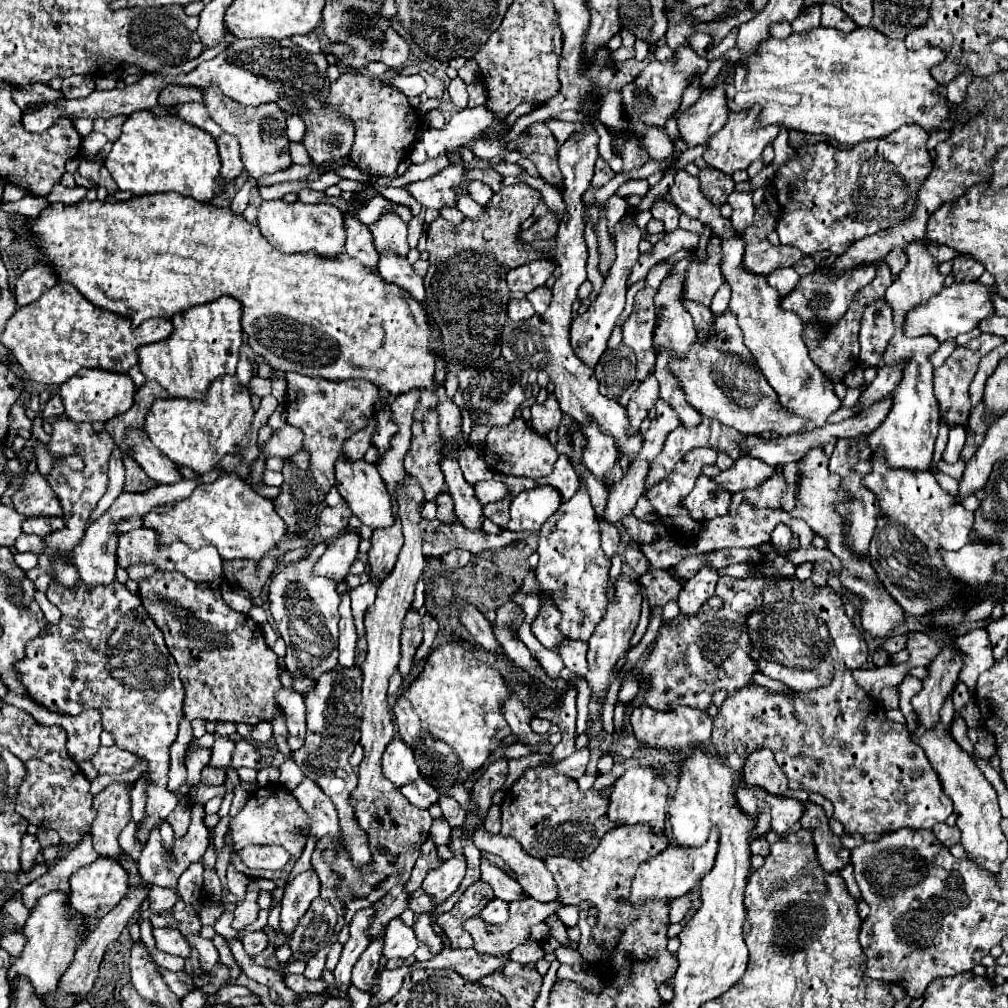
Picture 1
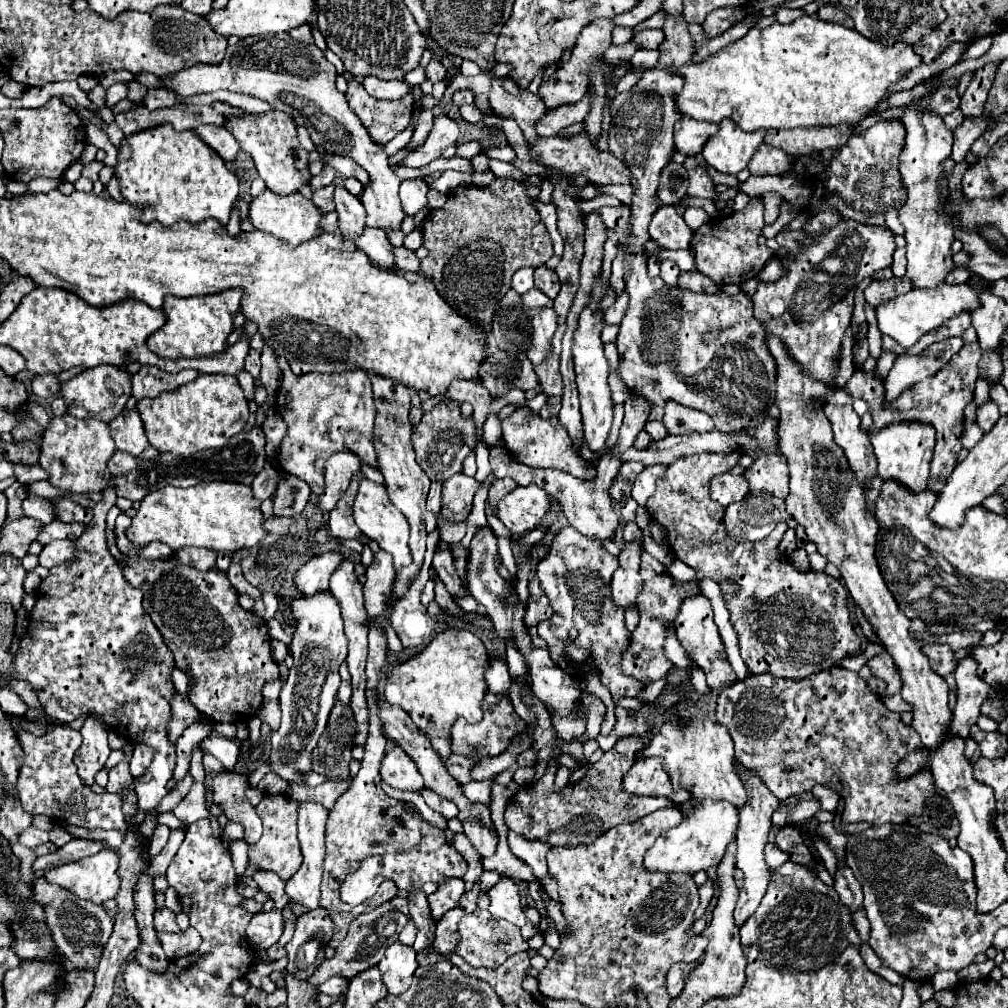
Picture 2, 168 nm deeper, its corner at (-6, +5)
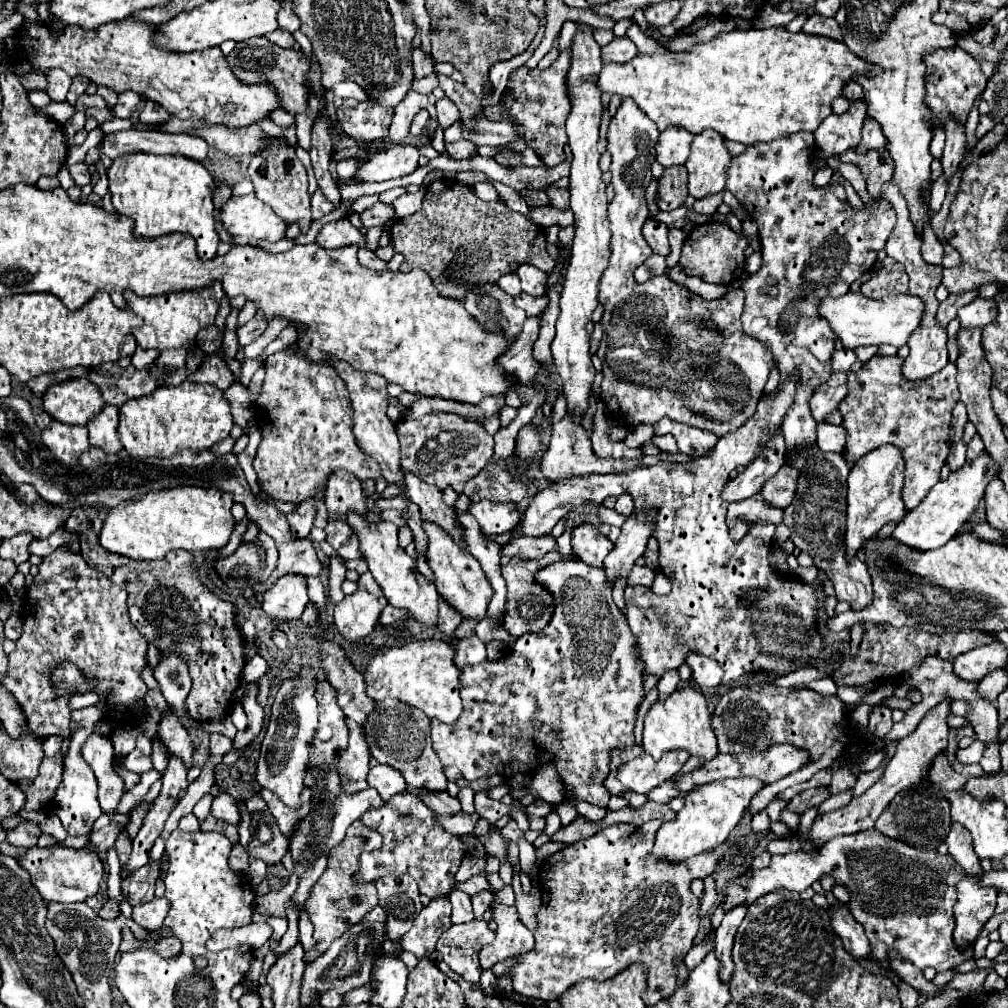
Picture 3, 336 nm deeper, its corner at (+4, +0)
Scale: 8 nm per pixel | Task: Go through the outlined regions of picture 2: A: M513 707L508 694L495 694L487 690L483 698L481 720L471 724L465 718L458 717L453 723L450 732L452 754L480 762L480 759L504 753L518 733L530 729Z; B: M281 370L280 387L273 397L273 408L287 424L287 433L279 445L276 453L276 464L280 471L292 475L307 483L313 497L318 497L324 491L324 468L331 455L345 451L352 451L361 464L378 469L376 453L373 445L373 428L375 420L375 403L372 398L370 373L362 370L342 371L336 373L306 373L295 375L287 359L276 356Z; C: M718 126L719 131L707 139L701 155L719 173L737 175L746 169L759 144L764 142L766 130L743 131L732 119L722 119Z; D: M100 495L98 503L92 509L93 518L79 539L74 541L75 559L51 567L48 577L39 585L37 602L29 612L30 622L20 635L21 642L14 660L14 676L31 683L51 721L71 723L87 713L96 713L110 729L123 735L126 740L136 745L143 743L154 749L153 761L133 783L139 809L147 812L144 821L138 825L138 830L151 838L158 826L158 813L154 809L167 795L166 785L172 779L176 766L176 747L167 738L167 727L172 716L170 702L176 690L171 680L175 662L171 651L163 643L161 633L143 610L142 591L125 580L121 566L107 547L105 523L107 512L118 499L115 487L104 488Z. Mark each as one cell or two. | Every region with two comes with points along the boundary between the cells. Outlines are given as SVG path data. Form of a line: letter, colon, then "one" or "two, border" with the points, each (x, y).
A: one
B: one
C: one
D: one

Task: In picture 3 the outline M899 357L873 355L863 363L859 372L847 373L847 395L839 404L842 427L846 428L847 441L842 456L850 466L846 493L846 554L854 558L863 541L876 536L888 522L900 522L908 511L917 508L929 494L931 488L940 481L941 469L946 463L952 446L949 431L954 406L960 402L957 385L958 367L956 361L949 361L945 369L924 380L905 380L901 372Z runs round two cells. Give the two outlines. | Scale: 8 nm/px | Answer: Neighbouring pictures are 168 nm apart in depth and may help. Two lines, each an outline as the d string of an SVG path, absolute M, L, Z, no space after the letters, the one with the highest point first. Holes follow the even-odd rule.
M873 355L863 363L859 372L847 373L847 395L839 404L842 427L846 428L847 441L842 456L850 467L864 454L875 448L891 445L901 448L905 460L905 483L902 486L902 500L906 511L917 508L940 481L941 469L946 463L952 446L949 431L954 406L960 402L957 385L958 367L956 361L949 361L945 369L924 380L905 380L901 372L899 357Z
M893 444L875 448L850 467L847 478L845 534L848 559L854 558L863 541L876 536L882 526L888 522L900 522L905 517L907 511L905 501L902 500L905 468L901 448Z

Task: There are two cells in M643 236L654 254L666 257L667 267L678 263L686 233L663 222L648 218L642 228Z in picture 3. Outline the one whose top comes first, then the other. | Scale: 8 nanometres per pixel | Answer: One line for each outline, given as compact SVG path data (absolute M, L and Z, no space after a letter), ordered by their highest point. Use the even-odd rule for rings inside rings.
M648 218L642 228L643 236L654 254L666 257L669 255L670 244L668 240L669 227L663 222Z
M669 227L668 240L670 244L669 255L666 256L667 267L672 267L675 263L678 263L682 250L682 245L686 238L686 233L679 228Z

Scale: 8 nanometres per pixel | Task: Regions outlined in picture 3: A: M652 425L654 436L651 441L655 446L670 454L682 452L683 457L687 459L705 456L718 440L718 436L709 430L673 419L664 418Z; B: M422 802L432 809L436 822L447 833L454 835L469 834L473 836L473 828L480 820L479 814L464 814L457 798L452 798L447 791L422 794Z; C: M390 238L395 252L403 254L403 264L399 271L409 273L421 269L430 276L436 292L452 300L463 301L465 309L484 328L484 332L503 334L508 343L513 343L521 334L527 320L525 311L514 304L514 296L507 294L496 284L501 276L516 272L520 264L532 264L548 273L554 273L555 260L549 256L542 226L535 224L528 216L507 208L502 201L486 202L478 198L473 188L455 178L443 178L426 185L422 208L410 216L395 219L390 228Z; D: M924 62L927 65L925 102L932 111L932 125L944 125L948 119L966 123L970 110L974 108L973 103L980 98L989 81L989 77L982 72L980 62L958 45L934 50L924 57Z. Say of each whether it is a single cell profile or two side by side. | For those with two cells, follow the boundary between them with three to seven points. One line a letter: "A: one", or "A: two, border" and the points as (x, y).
A: two, border (654, 434), (669, 433), (674, 438), (679, 451)
B: two, border (432, 811), (434, 810), (444, 815), (462, 813)
C: two, border (495, 284), (480, 283), (463, 298), (463, 301)
D: one

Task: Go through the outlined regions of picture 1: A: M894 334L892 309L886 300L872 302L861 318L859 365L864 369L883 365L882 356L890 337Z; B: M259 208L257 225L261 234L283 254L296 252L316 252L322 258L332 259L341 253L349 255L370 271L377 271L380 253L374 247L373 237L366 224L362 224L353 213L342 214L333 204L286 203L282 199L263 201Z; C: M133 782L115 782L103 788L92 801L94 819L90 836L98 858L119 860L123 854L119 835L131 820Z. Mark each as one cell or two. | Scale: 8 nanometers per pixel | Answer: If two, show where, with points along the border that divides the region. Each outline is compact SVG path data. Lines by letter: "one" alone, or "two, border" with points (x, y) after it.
A: one
B: two, border (344, 214), (345, 233), (344, 252)
C: one

